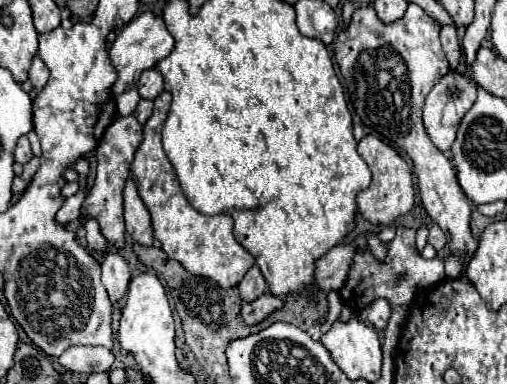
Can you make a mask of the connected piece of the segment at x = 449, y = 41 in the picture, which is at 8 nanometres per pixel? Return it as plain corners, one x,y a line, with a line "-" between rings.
453,25
441,27
441,45
443,45
443,51
447,55
451,69
457,69
459,57
461,57
461,47
459,47
459,41
457,41
457,29

